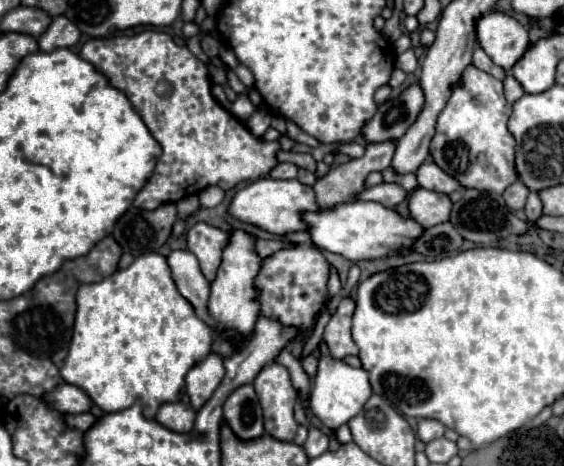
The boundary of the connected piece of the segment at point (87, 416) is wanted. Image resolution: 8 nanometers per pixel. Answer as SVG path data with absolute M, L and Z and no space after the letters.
M81 413L81 415L65 415L65 421L69 427L75 427L79 431L89 431L97 423L97 417L93 413Z

